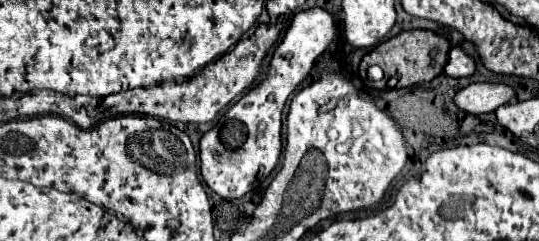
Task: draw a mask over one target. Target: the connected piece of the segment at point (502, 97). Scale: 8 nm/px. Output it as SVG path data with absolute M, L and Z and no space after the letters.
M471 83L455 95L455 103L473 115L491 113L497 107L509 103L515 97L515 89L503 83Z

